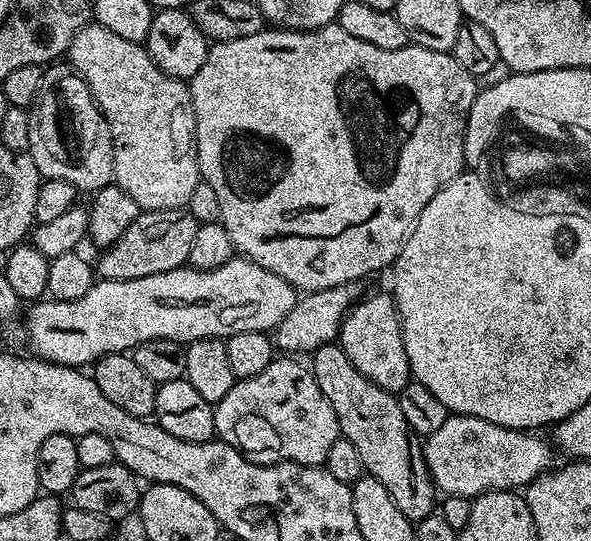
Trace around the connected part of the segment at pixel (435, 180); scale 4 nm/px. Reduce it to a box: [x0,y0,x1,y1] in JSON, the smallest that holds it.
[188,22,480,293]

